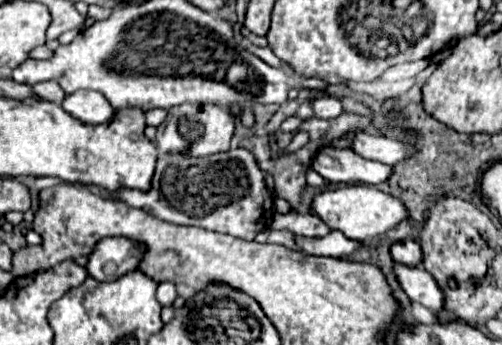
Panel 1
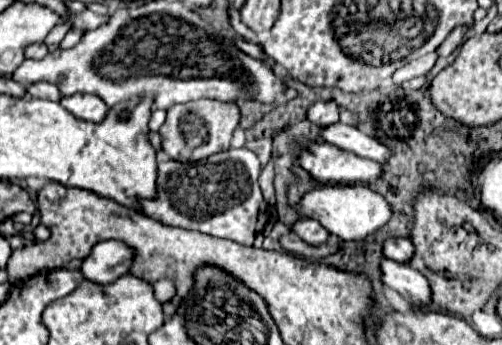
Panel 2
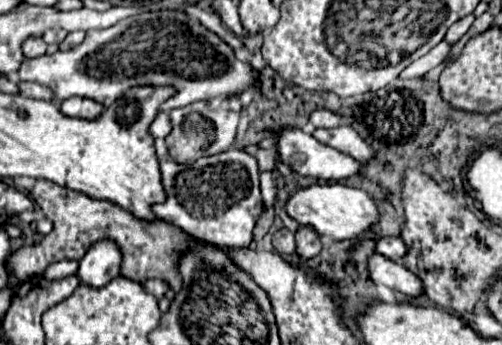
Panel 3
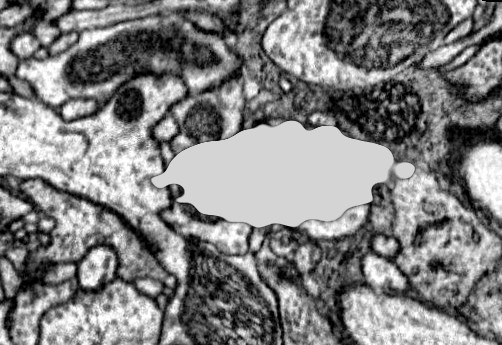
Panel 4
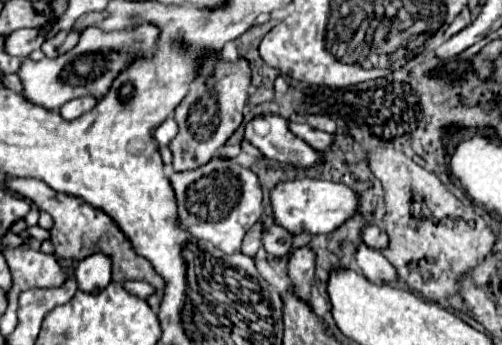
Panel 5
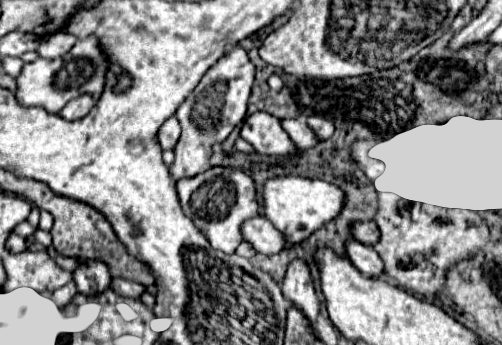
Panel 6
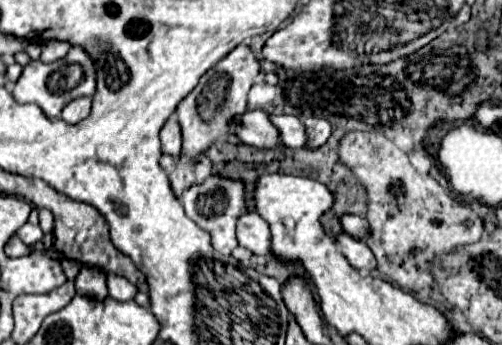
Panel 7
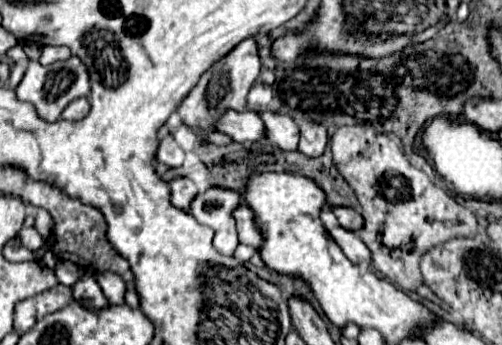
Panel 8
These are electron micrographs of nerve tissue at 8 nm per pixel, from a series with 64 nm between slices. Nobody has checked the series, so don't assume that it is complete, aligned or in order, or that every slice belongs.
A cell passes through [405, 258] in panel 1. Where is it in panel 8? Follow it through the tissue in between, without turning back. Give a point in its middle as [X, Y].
[350, 220]

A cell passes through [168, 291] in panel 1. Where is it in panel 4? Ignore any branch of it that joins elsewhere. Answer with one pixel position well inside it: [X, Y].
[151, 288]

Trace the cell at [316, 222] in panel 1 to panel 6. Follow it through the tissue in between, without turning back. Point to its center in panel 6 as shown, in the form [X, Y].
[298, 288]

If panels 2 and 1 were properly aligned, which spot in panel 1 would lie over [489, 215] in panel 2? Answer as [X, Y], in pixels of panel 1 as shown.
[488, 213]

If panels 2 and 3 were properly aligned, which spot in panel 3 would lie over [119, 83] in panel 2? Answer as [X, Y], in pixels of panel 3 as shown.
[121, 84]

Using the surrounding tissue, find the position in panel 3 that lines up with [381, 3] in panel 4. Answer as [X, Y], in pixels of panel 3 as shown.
[378, 4]

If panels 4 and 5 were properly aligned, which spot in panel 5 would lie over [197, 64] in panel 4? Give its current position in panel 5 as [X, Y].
[194, 66]

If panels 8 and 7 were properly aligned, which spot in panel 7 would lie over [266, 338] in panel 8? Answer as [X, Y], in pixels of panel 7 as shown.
[266, 340]

